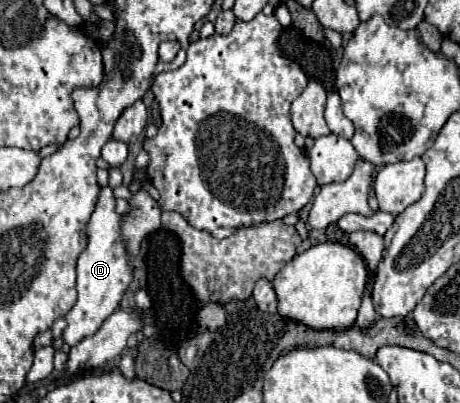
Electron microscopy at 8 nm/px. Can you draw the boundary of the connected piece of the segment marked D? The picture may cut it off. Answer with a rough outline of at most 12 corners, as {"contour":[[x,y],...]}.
{"contour":[[97,170],[99,200],[77,262],[63,342],[75,346],[121,304],[133,268],[123,218]]}

